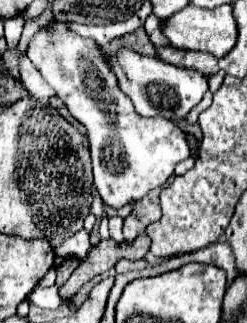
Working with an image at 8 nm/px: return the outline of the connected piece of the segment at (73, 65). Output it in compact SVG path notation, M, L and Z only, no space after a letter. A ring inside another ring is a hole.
M49 22L45 32L39 32L37 36L31 38L27 56L35 64L35 68L41 72L45 82L65 102L65 106L69 108L73 118L85 126L87 138L89 138L89 148L91 148L91 160L93 160L93 176L95 176L93 184L95 184L101 200L107 206L121 208L125 204L141 200L149 190L163 186L173 176L177 162L181 162L189 156L189 146L187 146L185 134L175 122L161 118L161 116L145 118L135 112L131 100L115 84L115 76L111 76L111 70L107 68L107 64L103 60L101 46L97 46L93 40L79 38L77 34L69 32L65 24Z

